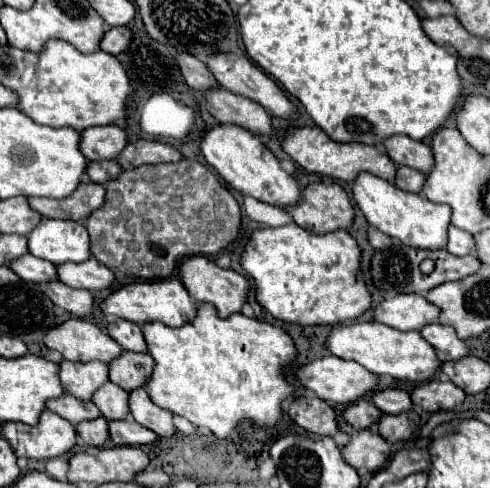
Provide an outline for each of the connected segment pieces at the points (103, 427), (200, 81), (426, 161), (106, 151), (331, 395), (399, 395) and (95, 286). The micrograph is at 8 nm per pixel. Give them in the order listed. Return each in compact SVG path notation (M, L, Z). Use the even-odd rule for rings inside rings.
M103 417L85 421L85 423L77 423L75 431L87 445L93 445L93 447L103 447L107 443L107 439L109 439L107 423L105 423Z
M177 53L175 61L177 61L177 69L181 71L185 83L191 89L207 91L207 87L217 85L215 79L211 79L211 73L207 71L207 67L203 67L203 61L199 61L197 57L193 57L189 53Z
M393 135L391 139L383 141L387 155L395 159L397 165L407 165L417 171L431 171L433 159L431 159L431 147L423 141L407 139L407 135Z
M103 125L103 127L87 127L81 131L79 151L85 155L87 161L103 161L103 159L117 159L119 151L127 145L127 135L117 125Z
M329 355L329 357L323 357L323 359L313 359L307 365L297 367L293 373L297 375L299 383L307 391L313 391L319 399L325 399L329 403L341 403L341 405L353 403L359 397L371 393L375 389L375 385L379 383L377 375L371 375L367 369L359 367L357 363L347 363L345 359L339 359L335 355Z
M381 389L381 391L375 391L371 401L383 413L393 413L393 415L409 411L413 407L409 393L403 391L403 389Z
M89 257L83 263L57 265L57 279L73 289L101 291L101 289L107 289L115 281L115 275L111 273L111 269L101 265L95 257Z

